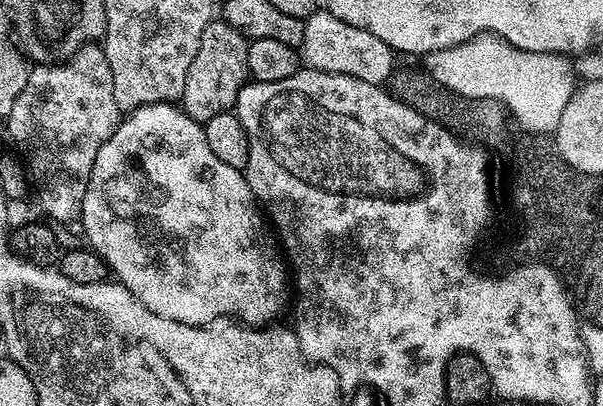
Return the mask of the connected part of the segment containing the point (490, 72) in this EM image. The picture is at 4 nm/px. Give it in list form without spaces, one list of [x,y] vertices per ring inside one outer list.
[[[488,33],[477,35],[455,47],[436,51],[429,59],[429,65],[441,82],[465,91],[465,95],[492,97],[508,112],[516,126],[534,133],[556,132],[559,117],[563,117],[567,101],[571,101],[573,92],[579,86],[574,60],[570,56],[557,55],[553,51],[524,51],[512,47],[506,39]]]

